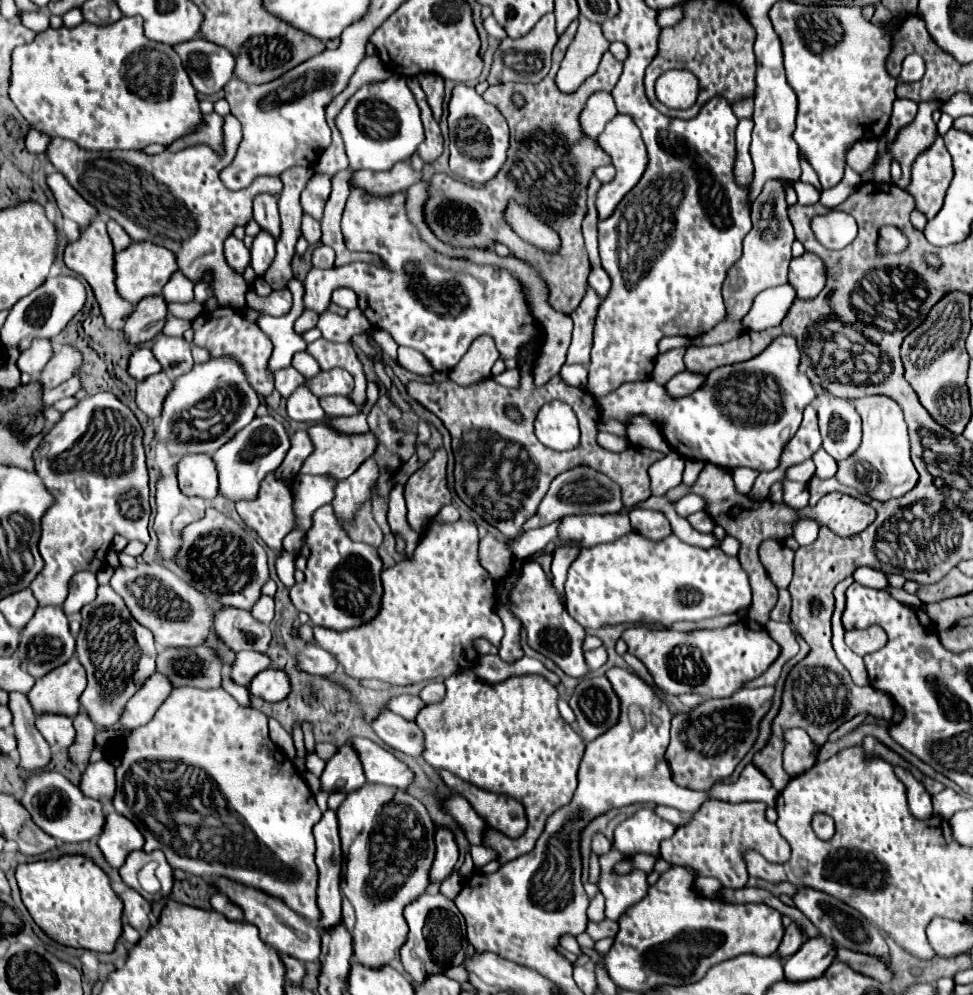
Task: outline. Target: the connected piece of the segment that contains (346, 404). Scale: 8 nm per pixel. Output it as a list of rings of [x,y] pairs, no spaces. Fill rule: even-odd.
[[[340,395],[325,396],[320,399],[320,405],[326,415],[340,417],[340,415],[356,415],[360,409],[346,397]]]

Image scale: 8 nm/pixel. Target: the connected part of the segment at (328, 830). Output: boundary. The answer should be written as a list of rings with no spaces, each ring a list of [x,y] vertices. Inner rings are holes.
[[[326,811],[314,827],[316,837],[316,865],[320,871],[318,903],[320,903],[320,929],[332,927],[342,919],[340,913],[340,881],[342,881],[342,847],[338,835],[336,811]]]

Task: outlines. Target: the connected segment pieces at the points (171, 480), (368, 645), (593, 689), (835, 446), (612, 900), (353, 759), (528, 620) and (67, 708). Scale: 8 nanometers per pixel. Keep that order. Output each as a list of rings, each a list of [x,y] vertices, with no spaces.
[[[174,467],[168,477],[160,477],[156,483],[156,505],[158,515],[154,519],[154,531],[158,535],[158,553],[164,561],[174,563],[174,557],[182,549],[182,529],[204,517],[206,501],[180,491]]]
[[[432,519],[420,535],[412,557],[382,569],[384,595],[378,615],[370,623],[346,631],[312,627],[316,643],[334,653],[346,675],[354,679],[380,679],[390,685],[412,685],[436,677],[446,679],[458,671],[472,669],[478,663],[474,641],[486,639],[498,647],[504,637],[504,625],[494,613],[496,583],[480,565],[478,541],[478,527],[474,521],[458,519],[456,523],[438,523]]]
[[[584,677],[570,697],[582,739],[594,741],[606,729],[616,725],[620,701],[606,677]]]
[[[818,397],[818,419],[822,447],[836,461],[848,459],[856,453],[862,441],[862,423],[860,415],[856,415],[846,401]]]
[[[610,849],[608,853],[600,855],[600,867],[602,867],[602,879],[598,883],[598,889],[606,897],[606,917],[612,921],[618,921],[628,907],[642,901],[648,893],[648,881],[646,873],[632,871],[628,875],[614,875],[612,869],[618,861],[626,859],[616,849]]]
[[[346,743],[344,747],[340,747],[338,753],[326,763],[320,783],[328,793],[334,793],[334,791],[352,793],[366,783],[362,763],[352,743]]]
[[[534,561],[522,567],[522,577],[512,589],[510,601],[512,601],[512,609],[516,617],[520,617],[524,629],[528,631],[528,643],[532,649],[550,657],[570,677],[584,677],[590,673],[584,661],[584,651],[582,651],[586,631],[576,619],[568,615],[564,603],[560,601],[554,585],[548,581],[542,567],[536,567]]]
[[[72,657],[56,671],[50,671],[28,693],[28,699],[34,707],[34,713],[42,711],[74,717],[80,711],[80,695],[86,689],[86,671],[78,657]]]

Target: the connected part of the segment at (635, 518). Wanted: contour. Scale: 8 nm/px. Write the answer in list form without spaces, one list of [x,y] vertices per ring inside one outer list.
[[[634,509],[634,511],[630,511],[630,523],[632,523],[634,531],[638,531],[650,539],[662,539],[672,533],[670,523],[662,511]]]

